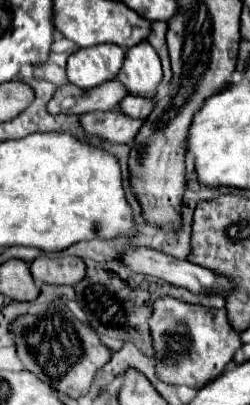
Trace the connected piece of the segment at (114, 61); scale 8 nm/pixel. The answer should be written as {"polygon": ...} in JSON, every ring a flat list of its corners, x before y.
{"polygon":[[94,45,78,49,68,57,68,81,80,89,92,89,104,81,116,79,124,61,124,49,118,45]]}

